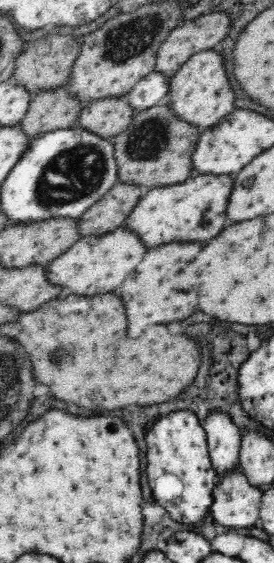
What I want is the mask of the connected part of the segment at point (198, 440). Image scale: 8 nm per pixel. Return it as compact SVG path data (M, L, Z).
M176 411L160 417L146 435L148 483L152 495L178 523L198 523L204 519L212 505L212 492L219 479L213 469L206 432L201 423L192 411Z

